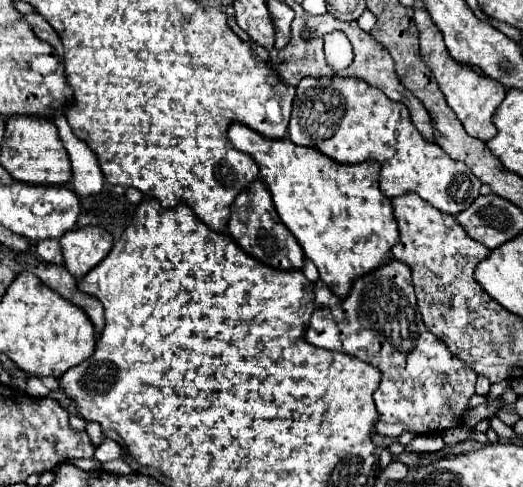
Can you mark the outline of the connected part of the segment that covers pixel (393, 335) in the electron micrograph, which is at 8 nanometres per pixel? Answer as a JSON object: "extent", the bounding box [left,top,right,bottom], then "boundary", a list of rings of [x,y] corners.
{"extent":[305,259,477,437],"boundary":[[[391,259],[375,271],[361,275],[353,281],[351,291],[345,297],[331,293],[331,289],[327,289],[321,279],[315,281],[315,311],[311,315],[305,339],[317,347],[353,355],[369,365],[375,365],[381,371],[383,379],[373,397],[379,411],[375,431],[389,437],[399,437],[403,431],[415,431],[423,435],[449,429],[455,425],[457,417],[463,417],[469,399],[475,395],[477,373],[459,361],[453,353],[449,353],[447,345],[443,345],[443,341],[439,341],[429,329],[425,329],[413,293],[411,269],[403,261]]]}

